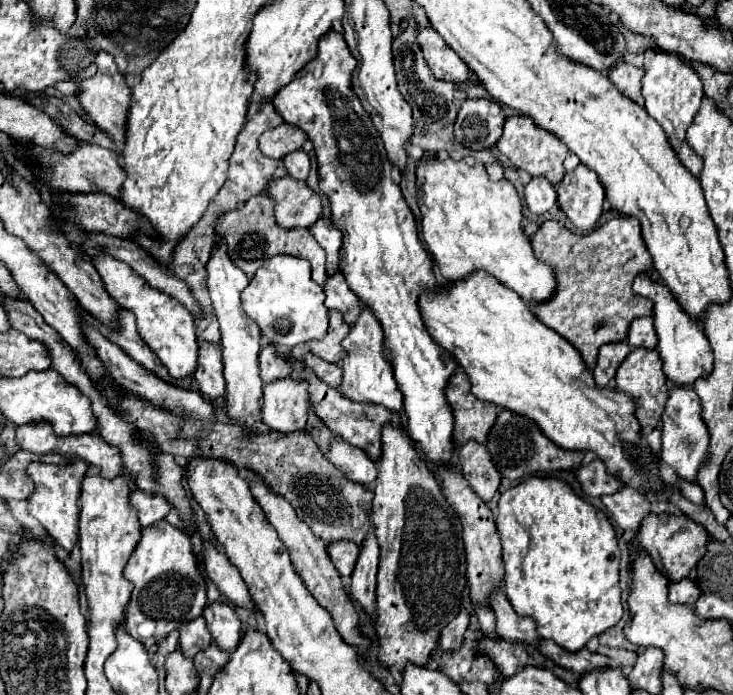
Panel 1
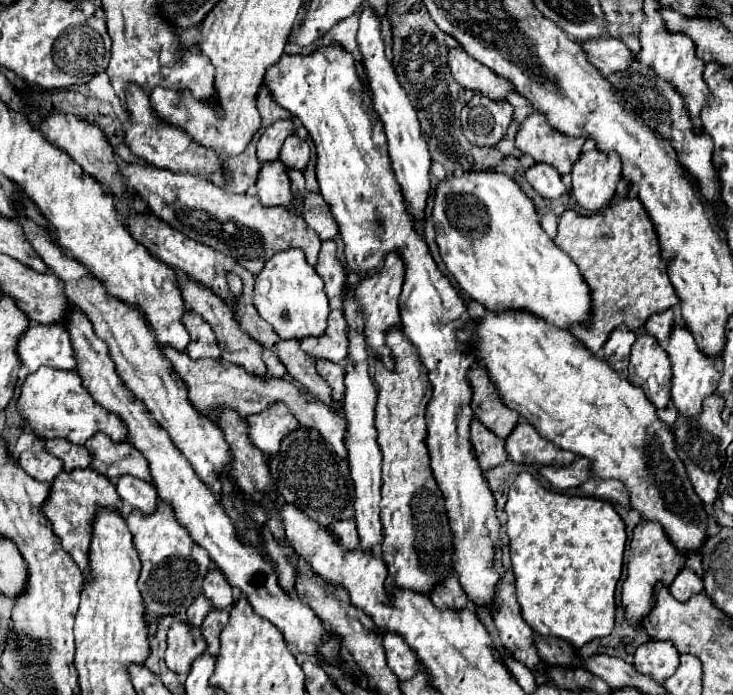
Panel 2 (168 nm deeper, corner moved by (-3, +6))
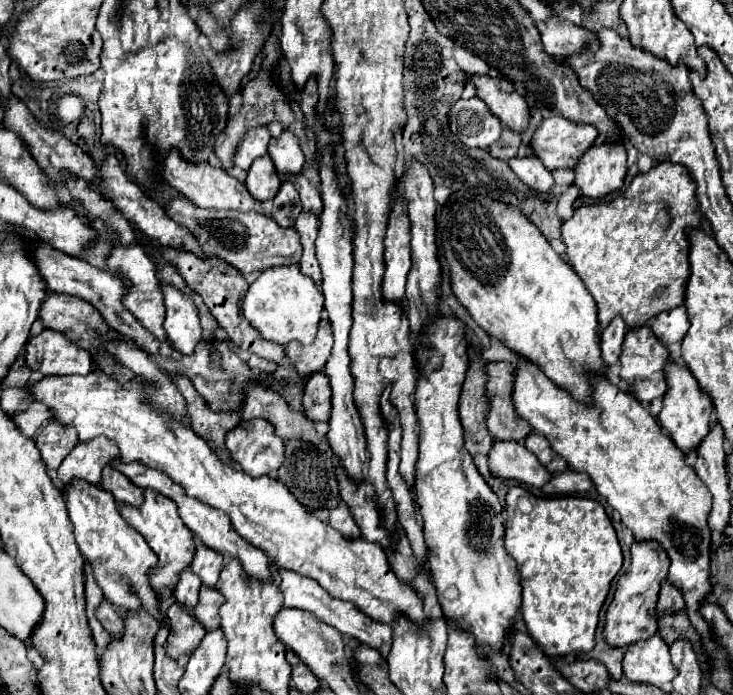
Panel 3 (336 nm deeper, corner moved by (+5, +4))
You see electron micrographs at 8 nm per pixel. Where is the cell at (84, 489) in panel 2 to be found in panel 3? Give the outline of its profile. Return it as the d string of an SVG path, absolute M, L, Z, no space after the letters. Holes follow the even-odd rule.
M78 480L72 482L72 486L68 486L68 490L64 492L66 492L68 514L74 524L76 544L84 554L84 558L92 564L94 578L102 588L104 596L120 610L146 608L158 622L164 620L158 608L158 596L148 580L148 572L156 566L158 558L150 550L150 546L146 546L142 534L138 534L132 526L124 522L112 494L108 494L104 488L90 486L88 482L78 482Z

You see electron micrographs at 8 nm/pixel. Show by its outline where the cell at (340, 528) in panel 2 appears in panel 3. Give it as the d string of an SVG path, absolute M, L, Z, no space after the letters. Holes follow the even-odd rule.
M340 502L334 510L330 510L330 518L328 518L330 526L336 528L344 538L360 538L360 528L356 526L356 520L350 514L348 504Z

